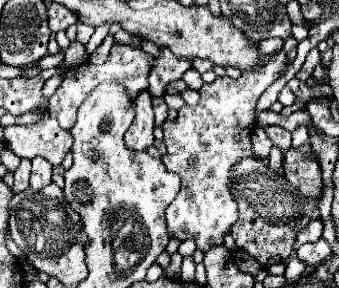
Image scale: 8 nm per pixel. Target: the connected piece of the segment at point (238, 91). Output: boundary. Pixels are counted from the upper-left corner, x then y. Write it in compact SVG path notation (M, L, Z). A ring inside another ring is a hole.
M277 52L271 58L267 58L263 64L259 64L257 70L251 72L243 72L237 80L229 78L229 76L221 76L215 78L209 84L201 86L201 100L195 108L181 108L179 116L175 122L171 122L171 126L163 126L165 132L165 144L167 144L167 152L163 154L163 164L171 170L177 172L181 176L181 190L179 196L175 196L175 200L167 206L167 228L169 228L169 236L177 236L179 240L187 240L193 238L197 242L197 248L201 250L209 250L213 246L223 244L223 234L231 230L231 226L237 220L237 204L229 192L229 176L231 176L231 166L245 158L245 156L255 156L251 150L251 130L255 126L255 104L259 100L259 96L279 78L283 76L283 72L289 66L289 58L287 52Z

